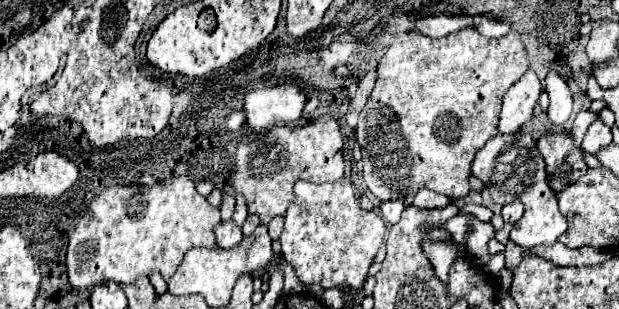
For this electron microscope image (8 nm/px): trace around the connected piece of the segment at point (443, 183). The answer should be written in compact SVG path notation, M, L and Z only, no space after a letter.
M473 26L471 36L447 34L445 38L431 38L417 30L409 30L401 32L391 42L387 52L377 62L377 82L359 116L357 126L363 124L361 116L365 116L365 124L377 124L377 120L381 120L381 112L397 120L397 132L401 132L401 140L405 140L405 152L409 152L409 164L413 164L413 172L409 172L409 180L405 180L405 188L401 188L401 200L405 196L413 196L423 186L445 194L451 200L459 200L469 194L473 158L489 138L499 134L497 122L503 94L527 68L529 64L517 30L511 30L501 38L485 38Z

